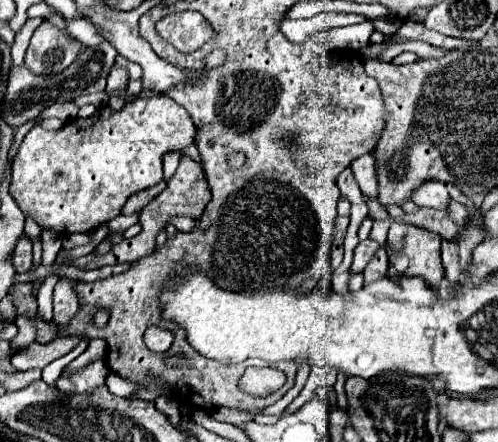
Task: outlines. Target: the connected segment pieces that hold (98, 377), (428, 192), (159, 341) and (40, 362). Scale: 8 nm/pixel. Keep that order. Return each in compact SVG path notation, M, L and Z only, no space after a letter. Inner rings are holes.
M94 361L82 367L78 373L62 373L56 381L56 387L62 393L90 393L96 387L104 385L106 375L110 373L106 361Z
M428 179L424 181L420 187L416 187L410 195L410 199L418 205L418 207L432 207L432 209L442 209L448 207L450 195L446 191L446 185L436 181L436 179Z
M150 327L144 335L144 343L148 349L152 349L154 353L166 353L172 345L172 333L170 331L158 329L158 327Z
M66 337L66 339L56 339L48 345L40 343L30 343L24 351L18 351L12 355L10 363L16 371L28 371L28 369L44 369L48 363L54 359L70 353L76 345L80 343L80 337Z

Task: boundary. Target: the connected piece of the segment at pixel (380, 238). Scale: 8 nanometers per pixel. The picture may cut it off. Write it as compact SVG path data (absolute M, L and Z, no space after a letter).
M376 219L374 225L372 225L372 231L370 231L370 239L376 241L378 245L384 245L386 243L386 233L388 233L388 227L390 227L390 221L382 221L382 219Z

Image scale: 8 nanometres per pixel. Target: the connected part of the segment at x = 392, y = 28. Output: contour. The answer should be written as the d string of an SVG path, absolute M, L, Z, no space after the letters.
M373 19L373 24L375 30L382 32L385 35L394 34L398 31L402 22L400 20L381 20L381 19Z

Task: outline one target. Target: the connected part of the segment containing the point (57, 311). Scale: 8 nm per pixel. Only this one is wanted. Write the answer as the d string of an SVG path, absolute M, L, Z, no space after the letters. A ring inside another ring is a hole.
M62 277L54 287L54 321L58 325L68 325L78 311L78 295L72 291L72 283L72 279Z

